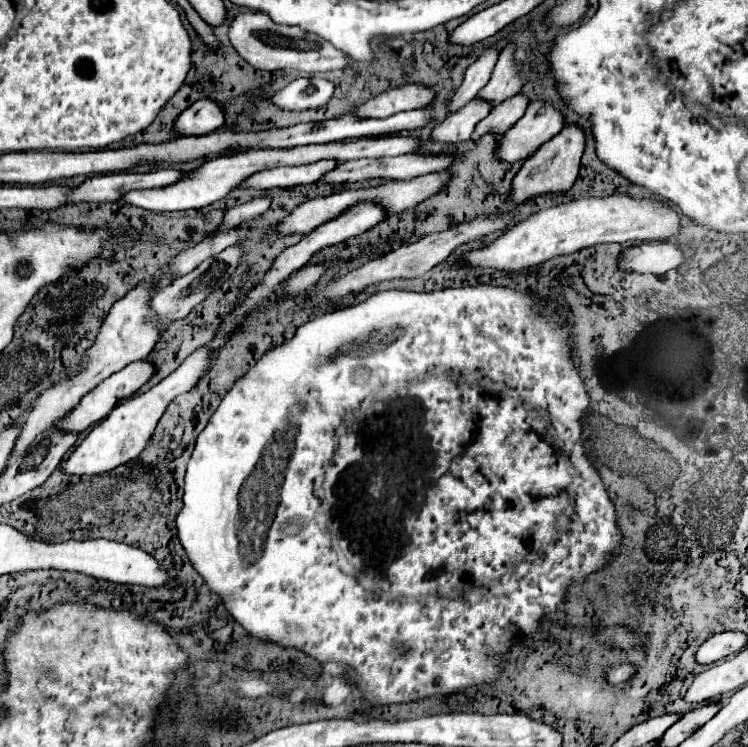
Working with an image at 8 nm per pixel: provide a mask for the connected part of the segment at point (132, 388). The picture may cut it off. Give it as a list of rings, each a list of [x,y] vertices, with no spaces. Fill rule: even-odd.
[[[136,361],[124,367],[124,371],[116,371],[116,375],[104,379],[104,383],[100,383],[88,395],[84,395],[84,399],[70,415],[66,415],[60,427],[68,431],[84,431],[90,425],[98,423],[120,401],[132,397],[152,377],[152,369],[156,371],[156,363]]]

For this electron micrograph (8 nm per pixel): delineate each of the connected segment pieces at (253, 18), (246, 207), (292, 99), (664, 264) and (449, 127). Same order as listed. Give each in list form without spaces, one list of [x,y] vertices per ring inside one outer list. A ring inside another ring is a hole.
[[[240,13],[230,23],[230,43],[238,51],[238,55],[248,61],[256,69],[278,71],[278,69],[296,69],[302,73],[320,73],[320,71],[334,71],[346,69],[350,57],[330,45],[326,39],[302,31],[298,27],[278,25],[266,13]]]
[[[264,195],[264,197],[254,197],[246,203],[242,203],[242,205],[236,205],[232,209],[228,209],[226,215],[224,215],[224,223],[218,229],[226,231],[226,229],[232,229],[232,227],[238,227],[244,221],[252,221],[254,217],[262,215],[270,207],[270,201],[272,199],[268,195]]]
[[[298,77],[286,85],[286,89],[280,89],[274,95],[274,105],[280,109],[292,109],[292,111],[302,111],[310,107],[320,107],[324,105],[336,85],[328,79],[322,77]]]
[[[644,243],[630,247],[622,253],[618,265],[626,271],[664,275],[670,269],[680,267],[686,261],[686,253],[676,243]]]
[[[472,99],[460,111],[448,115],[442,123],[436,123],[432,137],[442,143],[458,143],[472,137],[476,123],[480,123],[492,111],[492,103],[486,99]]]

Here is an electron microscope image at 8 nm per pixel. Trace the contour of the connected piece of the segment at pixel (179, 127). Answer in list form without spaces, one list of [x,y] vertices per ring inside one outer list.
[[[200,99],[196,103],[192,103],[178,119],[176,119],[176,125],[174,129],[180,133],[180,135],[206,135],[210,131],[216,131],[224,125],[224,111],[220,111],[220,103],[218,101],[212,101],[212,99]]]

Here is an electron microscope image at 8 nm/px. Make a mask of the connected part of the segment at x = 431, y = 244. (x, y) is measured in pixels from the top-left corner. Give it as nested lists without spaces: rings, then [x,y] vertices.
[[[502,211],[502,213],[484,213],[484,215],[478,215],[476,219],[472,221],[464,221],[456,227],[450,227],[446,231],[440,231],[440,233],[432,233],[432,235],[426,235],[422,237],[420,241],[416,243],[406,243],[406,245],[400,245],[400,247],[394,247],[392,251],[388,251],[386,255],[382,257],[376,257],[368,263],[364,263],[362,267],[350,271],[348,275],[344,275],[342,279],[338,281],[332,281],[324,291],[318,291],[314,295],[310,295],[310,299],[314,303],[322,301],[322,299],[336,299],[336,297],[344,297],[348,293],[360,293],[364,291],[368,285],[372,283],[378,283],[378,281],[384,281],[384,279],[414,279],[414,277],[422,277],[424,273],[428,273],[434,265],[442,263],[456,247],[464,245],[464,243],[470,243],[474,239],[482,239],[494,231],[506,231],[508,227],[514,225],[514,213],[510,211]]]

